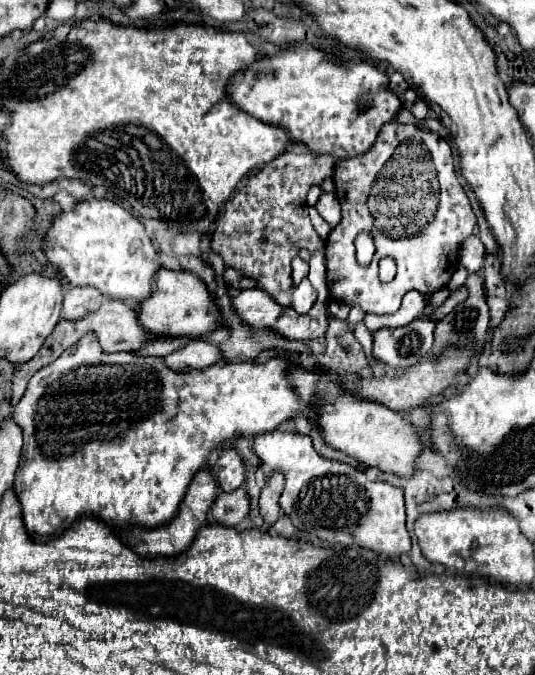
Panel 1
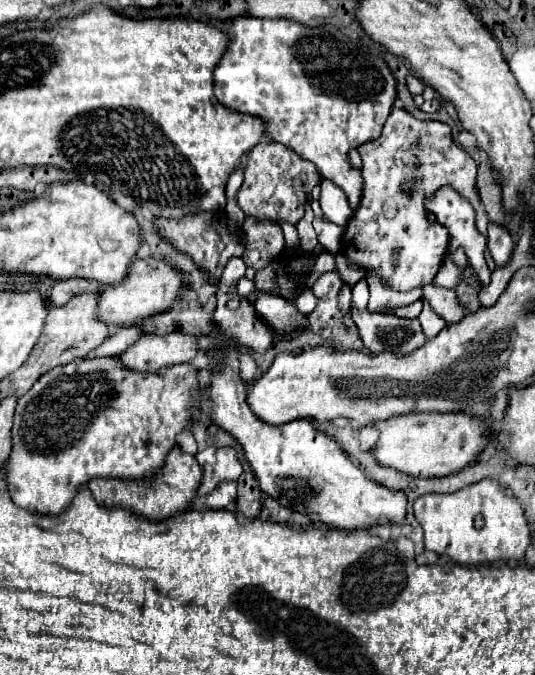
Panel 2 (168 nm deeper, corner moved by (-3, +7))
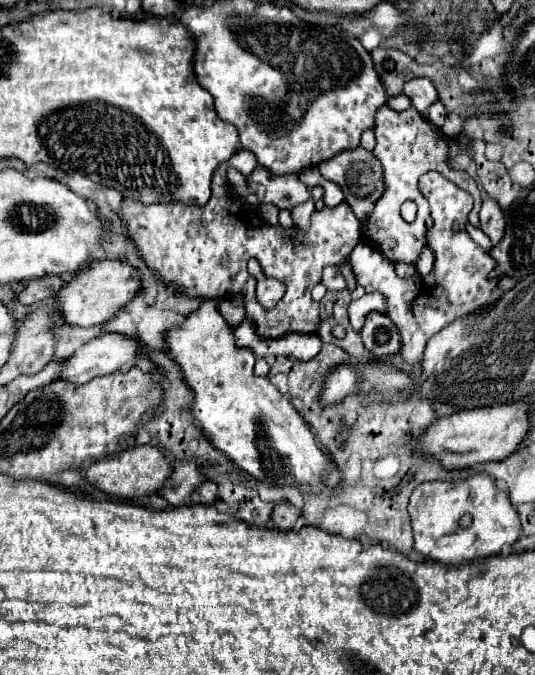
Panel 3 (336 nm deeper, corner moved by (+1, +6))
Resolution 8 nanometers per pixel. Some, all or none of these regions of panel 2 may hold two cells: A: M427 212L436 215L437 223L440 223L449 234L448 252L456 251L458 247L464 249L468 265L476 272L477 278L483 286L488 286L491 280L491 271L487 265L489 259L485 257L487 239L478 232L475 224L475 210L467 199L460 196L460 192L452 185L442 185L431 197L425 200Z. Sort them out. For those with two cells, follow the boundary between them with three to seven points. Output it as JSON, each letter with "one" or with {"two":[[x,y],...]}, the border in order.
{"A":"one"}

